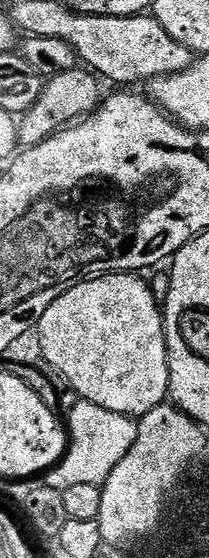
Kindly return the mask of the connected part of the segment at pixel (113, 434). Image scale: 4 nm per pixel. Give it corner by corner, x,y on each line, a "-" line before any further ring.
85,401
75,402
68,422
68,446
66,454
57,465
45,472
44,481
52,489
64,492
72,485
92,485
101,488
106,478
124,461
124,453
132,449
136,441
138,424
131,416
112,413
112,409
100,409

